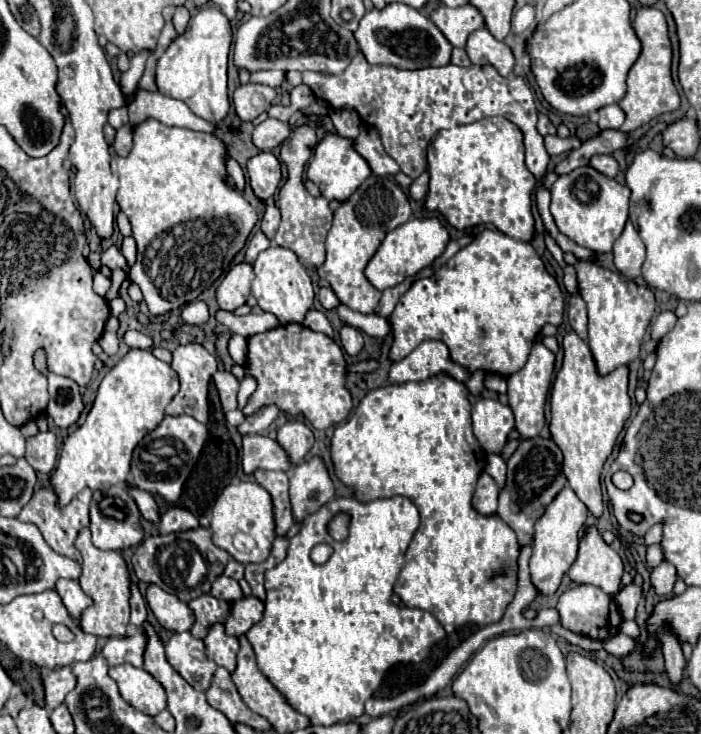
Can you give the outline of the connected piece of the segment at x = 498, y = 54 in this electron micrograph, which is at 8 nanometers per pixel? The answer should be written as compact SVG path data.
M486 28L470 34L466 52L468 52L472 64L478 64L478 66L492 64L502 76L508 76L514 68L512 50L504 42L496 40Z

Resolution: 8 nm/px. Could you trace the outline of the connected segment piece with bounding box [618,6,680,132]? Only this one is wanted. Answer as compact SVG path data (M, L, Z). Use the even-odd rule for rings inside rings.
M652 6L640 8L636 12L634 30L636 30L638 38L642 40L642 54L628 74L628 92L620 100L620 108L626 112L626 122L618 128L620 132L632 132L632 130L652 122L656 116L680 108L680 96L672 82L672 72L670 72L672 46L668 40L668 26L666 26L664 14Z

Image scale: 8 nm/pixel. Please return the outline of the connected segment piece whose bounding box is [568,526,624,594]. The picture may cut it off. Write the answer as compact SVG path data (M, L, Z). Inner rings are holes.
M590 526L580 540L578 558L568 570L568 576L576 584L592 584L606 594L614 594L624 574L622 558L602 540L602 534Z

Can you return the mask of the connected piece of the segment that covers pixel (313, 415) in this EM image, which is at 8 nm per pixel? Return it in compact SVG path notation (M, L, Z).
M290 324L290 326L280 326L274 328L272 332L262 332L256 336L248 338L248 364L246 366L234 366L232 374L242 380L244 374L252 374L258 382L256 392L250 396L244 414L250 416L252 412L256 412L256 408L268 406L268 404L280 404L280 410L286 412L288 416L304 416L314 428L324 430L328 426L340 424L348 418L350 410L352 410L352 398L346 390L346 362L344 362L344 352L342 348L330 340L328 336L320 334L320 332L312 332L310 328L304 328L300 324Z

